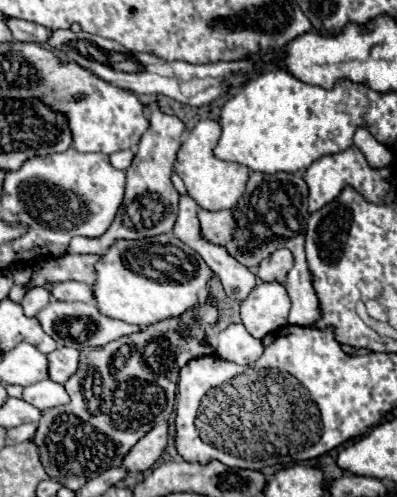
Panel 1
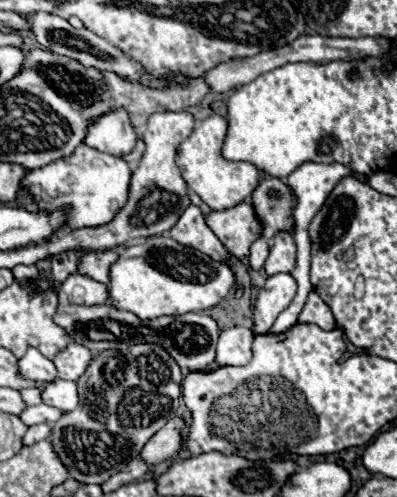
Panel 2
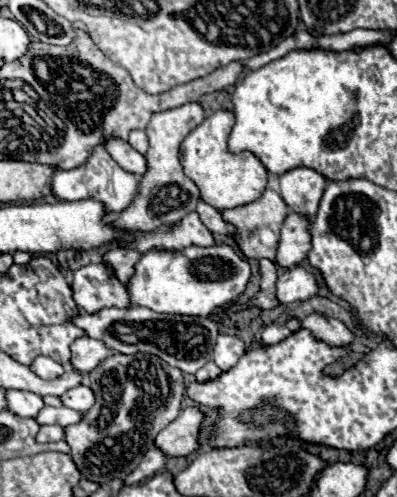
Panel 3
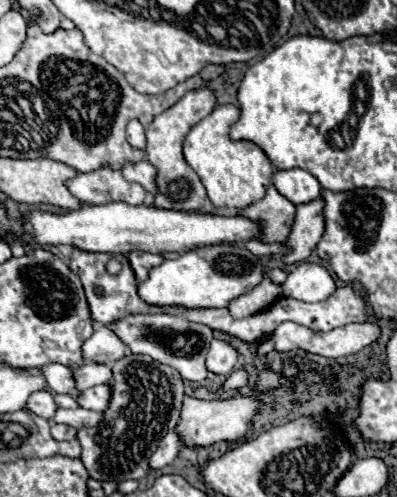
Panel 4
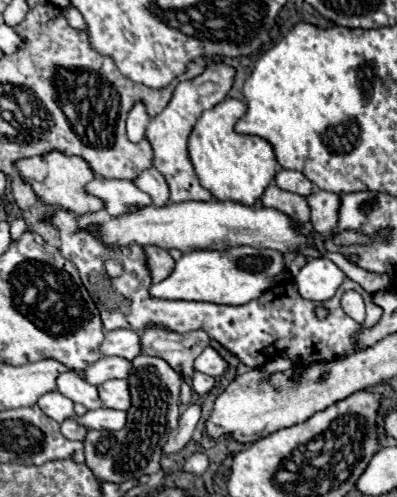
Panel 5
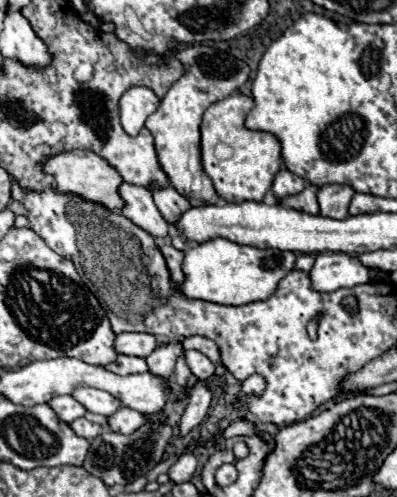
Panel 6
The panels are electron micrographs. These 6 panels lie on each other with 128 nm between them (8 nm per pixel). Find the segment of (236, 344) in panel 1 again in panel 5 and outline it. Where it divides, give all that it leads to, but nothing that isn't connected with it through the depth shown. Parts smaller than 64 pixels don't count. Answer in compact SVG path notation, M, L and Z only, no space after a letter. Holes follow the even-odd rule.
M208 346L198 358L196 358L196 370L198 372L204 372L204 374L210 374L210 376L214 376L214 378L218 378L218 376L222 376L226 370L228 370L228 362L212 348L212 346Z

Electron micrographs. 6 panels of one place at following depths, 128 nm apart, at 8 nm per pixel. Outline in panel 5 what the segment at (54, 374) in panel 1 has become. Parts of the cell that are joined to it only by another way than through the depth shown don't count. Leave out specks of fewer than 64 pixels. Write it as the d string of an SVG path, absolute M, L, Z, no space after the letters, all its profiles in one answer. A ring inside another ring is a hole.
M110 330L100 344L102 356L120 356L132 360L140 354L140 336L134 330Z

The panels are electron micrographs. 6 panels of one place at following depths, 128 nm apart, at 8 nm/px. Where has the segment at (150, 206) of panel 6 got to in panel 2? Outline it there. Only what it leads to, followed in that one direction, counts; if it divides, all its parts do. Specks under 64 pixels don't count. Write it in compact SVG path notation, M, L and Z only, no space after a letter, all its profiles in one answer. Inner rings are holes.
M80 144L70 156L26 172L20 182L20 190L32 196L38 210L42 212L54 212L68 206L68 228L94 228L108 224L116 216L116 212L126 204L128 182L130 168L122 158Z

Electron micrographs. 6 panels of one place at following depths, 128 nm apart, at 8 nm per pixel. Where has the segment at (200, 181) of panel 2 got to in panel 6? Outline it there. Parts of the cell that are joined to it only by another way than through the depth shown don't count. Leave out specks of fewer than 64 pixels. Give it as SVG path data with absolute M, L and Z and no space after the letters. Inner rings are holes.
M240 92L212 104L200 124L200 150L202 168L212 180L216 194L226 202L254 200L262 202L264 194L270 190L276 172L280 170L280 142L268 132L254 132L244 128L244 118L252 110L254 100Z

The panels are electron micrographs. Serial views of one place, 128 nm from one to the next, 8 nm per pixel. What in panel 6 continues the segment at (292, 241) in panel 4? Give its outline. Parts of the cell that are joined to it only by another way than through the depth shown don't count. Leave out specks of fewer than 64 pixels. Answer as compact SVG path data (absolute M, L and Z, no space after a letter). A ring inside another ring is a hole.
M332 184L318 190L320 216L330 216L336 220L344 220L348 216L348 204L354 196L354 190L348 186Z

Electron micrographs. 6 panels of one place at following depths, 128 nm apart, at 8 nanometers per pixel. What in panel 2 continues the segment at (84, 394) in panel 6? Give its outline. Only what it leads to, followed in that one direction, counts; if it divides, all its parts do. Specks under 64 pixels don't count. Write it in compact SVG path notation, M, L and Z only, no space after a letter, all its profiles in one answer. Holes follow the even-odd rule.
M28 348L26 354L18 360L18 374L34 382L52 382L56 378L56 366L36 348Z

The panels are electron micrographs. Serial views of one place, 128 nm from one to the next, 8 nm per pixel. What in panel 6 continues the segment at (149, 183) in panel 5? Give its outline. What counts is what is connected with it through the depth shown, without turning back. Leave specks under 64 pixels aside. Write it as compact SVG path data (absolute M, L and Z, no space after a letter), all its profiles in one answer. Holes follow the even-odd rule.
M172 186L166 188L148 188L154 196L154 202L160 210L160 214L172 222L176 220L176 216L180 216L180 212L184 212L184 208L190 208L190 202L184 200L184 196L180 196Z

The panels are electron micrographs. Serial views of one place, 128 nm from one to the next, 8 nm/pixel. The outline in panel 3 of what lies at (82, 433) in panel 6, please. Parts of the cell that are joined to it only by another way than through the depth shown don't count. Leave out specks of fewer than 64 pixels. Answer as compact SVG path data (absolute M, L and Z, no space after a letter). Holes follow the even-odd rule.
M40 426L38 434L36 434L36 442L44 444L44 442L58 442L64 438L64 430L60 426Z

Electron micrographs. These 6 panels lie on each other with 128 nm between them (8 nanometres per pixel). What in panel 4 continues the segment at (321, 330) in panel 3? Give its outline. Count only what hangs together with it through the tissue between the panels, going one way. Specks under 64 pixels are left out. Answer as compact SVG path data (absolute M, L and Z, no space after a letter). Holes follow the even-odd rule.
M294 322L281 323L273 333L275 341L275 349L278 352L296 352L296 350L304 350L310 354L320 354L326 358L338 358L338 356L348 356L354 354L362 348L366 348L368 344L372 344L376 338L380 336L380 330L376 324L346 324L342 328L334 328L330 332L314 332L306 326L300 326Z

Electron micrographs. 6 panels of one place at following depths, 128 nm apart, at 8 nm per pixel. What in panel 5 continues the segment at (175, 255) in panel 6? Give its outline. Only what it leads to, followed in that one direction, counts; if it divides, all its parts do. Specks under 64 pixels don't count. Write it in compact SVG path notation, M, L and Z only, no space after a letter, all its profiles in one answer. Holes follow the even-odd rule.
M144 248L146 254L146 266L150 270L152 282L160 282L164 280L164 276L168 276L168 272L172 272L172 264L174 260L170 258L170 254L162 248Z

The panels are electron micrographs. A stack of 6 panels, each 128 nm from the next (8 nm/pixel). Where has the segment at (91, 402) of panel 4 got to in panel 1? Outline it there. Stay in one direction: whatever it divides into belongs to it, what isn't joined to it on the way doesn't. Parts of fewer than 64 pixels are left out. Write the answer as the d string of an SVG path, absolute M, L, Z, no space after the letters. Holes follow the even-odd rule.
M42 380L42 382L36 382L36 384L30 384L22 390L22 398L44 410L44 408L54 408L54 406L60 406L60 404L66 404L68 402L68 394L64 390L62 384L56 384L52 380Z

